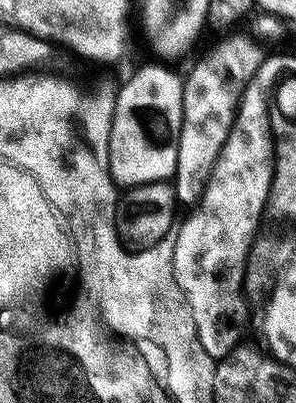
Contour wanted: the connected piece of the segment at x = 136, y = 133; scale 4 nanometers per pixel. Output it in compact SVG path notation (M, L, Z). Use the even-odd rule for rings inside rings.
M152 62L139 68L121 88L116 88L111 108L109 176L125 189L172 180L177 171L185 85L182 76L169 68L172 66Z

